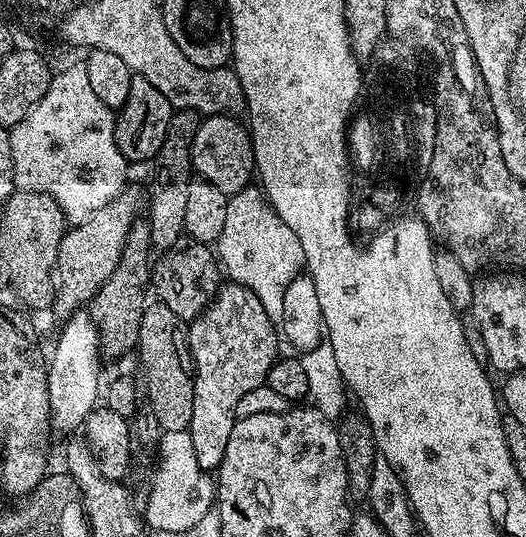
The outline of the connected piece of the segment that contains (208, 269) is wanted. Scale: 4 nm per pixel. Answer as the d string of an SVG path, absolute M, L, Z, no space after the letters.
M189 237L161 252L152 263L152 291L157 302L168 305L172 313L183 321L193 321L208 306L220 286L220 264L215 252L205 243Z

